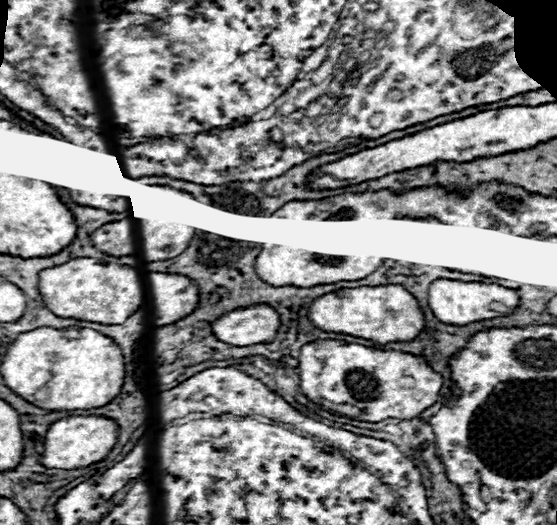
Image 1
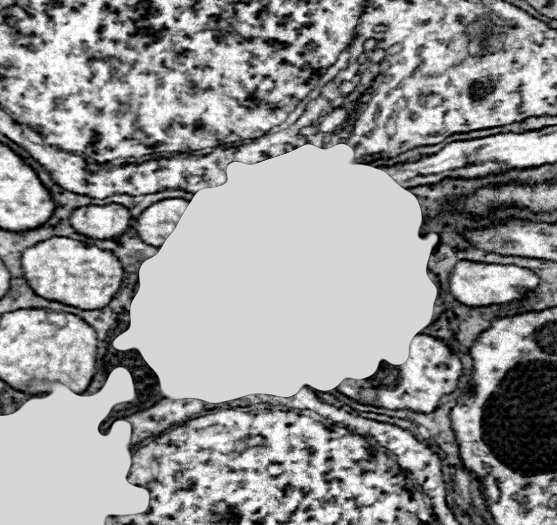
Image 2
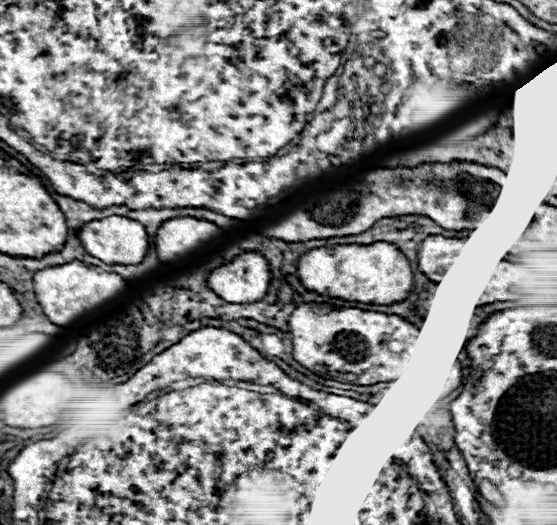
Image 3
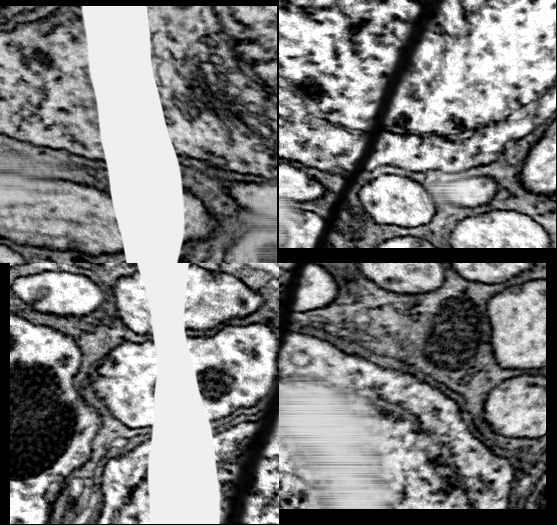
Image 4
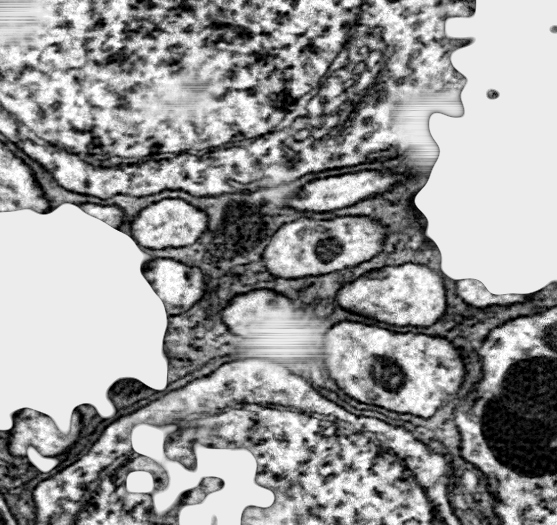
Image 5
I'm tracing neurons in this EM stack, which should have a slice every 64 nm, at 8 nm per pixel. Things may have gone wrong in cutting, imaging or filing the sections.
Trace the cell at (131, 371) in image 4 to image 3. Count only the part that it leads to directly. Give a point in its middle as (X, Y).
(359, 347)

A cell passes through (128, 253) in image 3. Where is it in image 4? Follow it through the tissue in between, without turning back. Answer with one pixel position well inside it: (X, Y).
(471, 192)

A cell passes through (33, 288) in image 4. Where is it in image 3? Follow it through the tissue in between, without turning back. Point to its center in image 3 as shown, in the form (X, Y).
(443, 261)

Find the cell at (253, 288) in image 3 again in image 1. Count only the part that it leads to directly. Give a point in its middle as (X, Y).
(258, 324)

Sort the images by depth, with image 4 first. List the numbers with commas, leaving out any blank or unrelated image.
4, 5, 2, 1, 3

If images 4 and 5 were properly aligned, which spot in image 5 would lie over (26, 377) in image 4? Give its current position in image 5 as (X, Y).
(537, 372)

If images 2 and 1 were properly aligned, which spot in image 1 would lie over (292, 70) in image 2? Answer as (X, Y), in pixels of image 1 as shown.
(277, 50)

